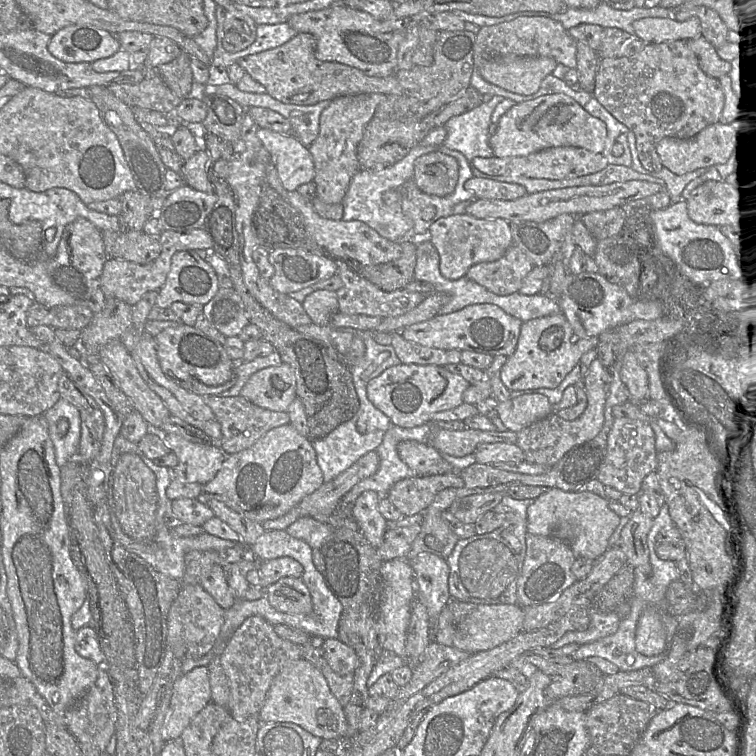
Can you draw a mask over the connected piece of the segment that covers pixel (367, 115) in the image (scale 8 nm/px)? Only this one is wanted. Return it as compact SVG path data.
M381 93L339 96L332 99L321 115L320 129L315 141L308 147L313 158L316 197L327 204L342 203L352 177L361 169L357 147L366 125L372 120L386 95Z

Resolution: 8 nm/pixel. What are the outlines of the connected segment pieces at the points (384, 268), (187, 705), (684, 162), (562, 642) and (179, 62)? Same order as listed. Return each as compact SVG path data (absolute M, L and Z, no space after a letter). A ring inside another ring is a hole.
M407 240L400 243L402 254L391 262L378 265L362 265L356 262L339 262L346 263L361 277L367 279L380 289L391 292L398 289L404 289L406 285L414 280L414 269L416 266L416 249L418 240Z
M196 667L181 674L172 688L169 708L161 729L165 742L178 739L191 720L211 701L209 671Z
M739 118L731 123L717 122L710 125L690 139L665 137L657 145L657 153L663 167L676 175L684 175L700 168L723 164L735 155L748 126L749 120Z
M589 608L590 624L585 631L568 632L550 648L561 648L570 643L585 645L614 634L619 627L620 618L617 613L602 612Z
M182 52L173 61L159 65L155 71L177 97L187 98L193 85L190 55Z

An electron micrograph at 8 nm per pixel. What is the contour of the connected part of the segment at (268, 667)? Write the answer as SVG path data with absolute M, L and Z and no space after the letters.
M251 616L222 648L220 661L230 689L227 709L239 722L245 721L248 717L258 716L276 675L285 665L302 658L301 647L281 638L274 627L261 616Z

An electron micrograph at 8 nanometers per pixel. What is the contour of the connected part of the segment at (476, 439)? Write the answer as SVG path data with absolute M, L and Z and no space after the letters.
M432 424L427 444L434 447L441 454L463 457L474 453L480 444L495 442L516 444L517 433L511 431L482 431L467 427L461 431L453 431L437 428Z

